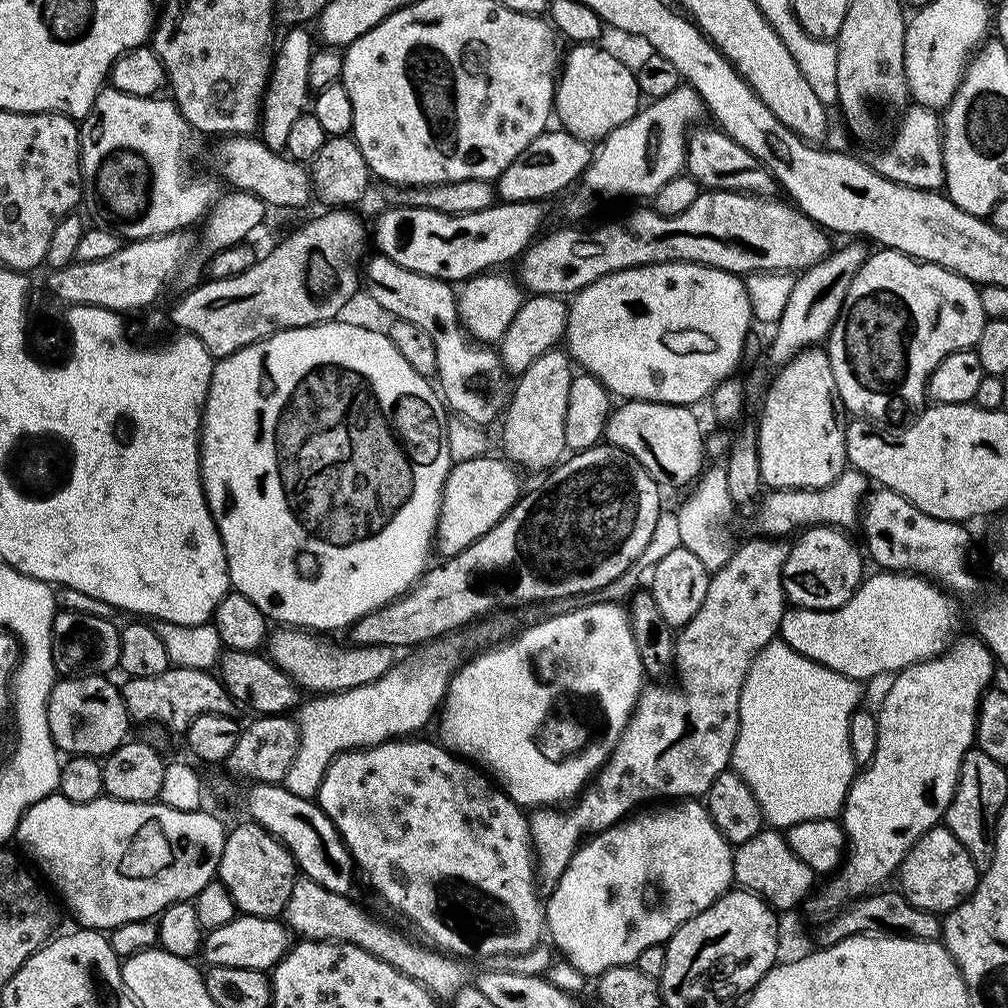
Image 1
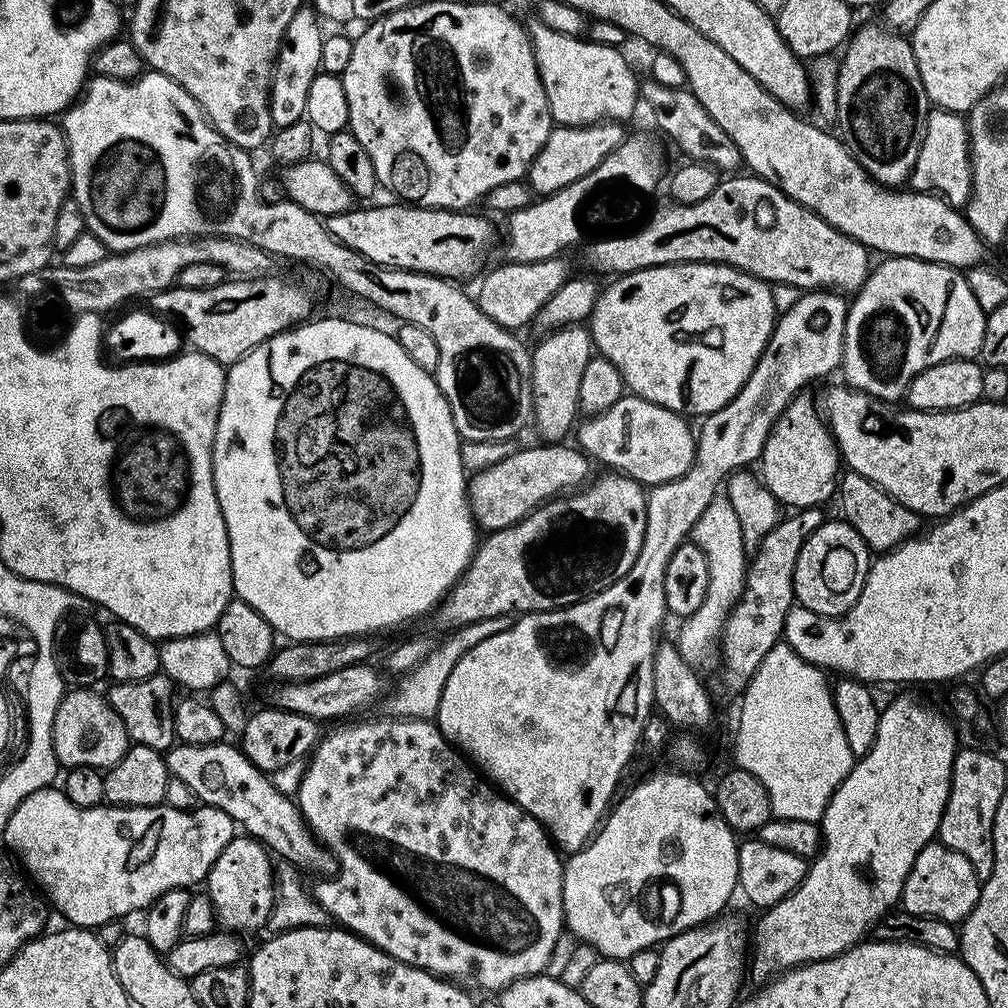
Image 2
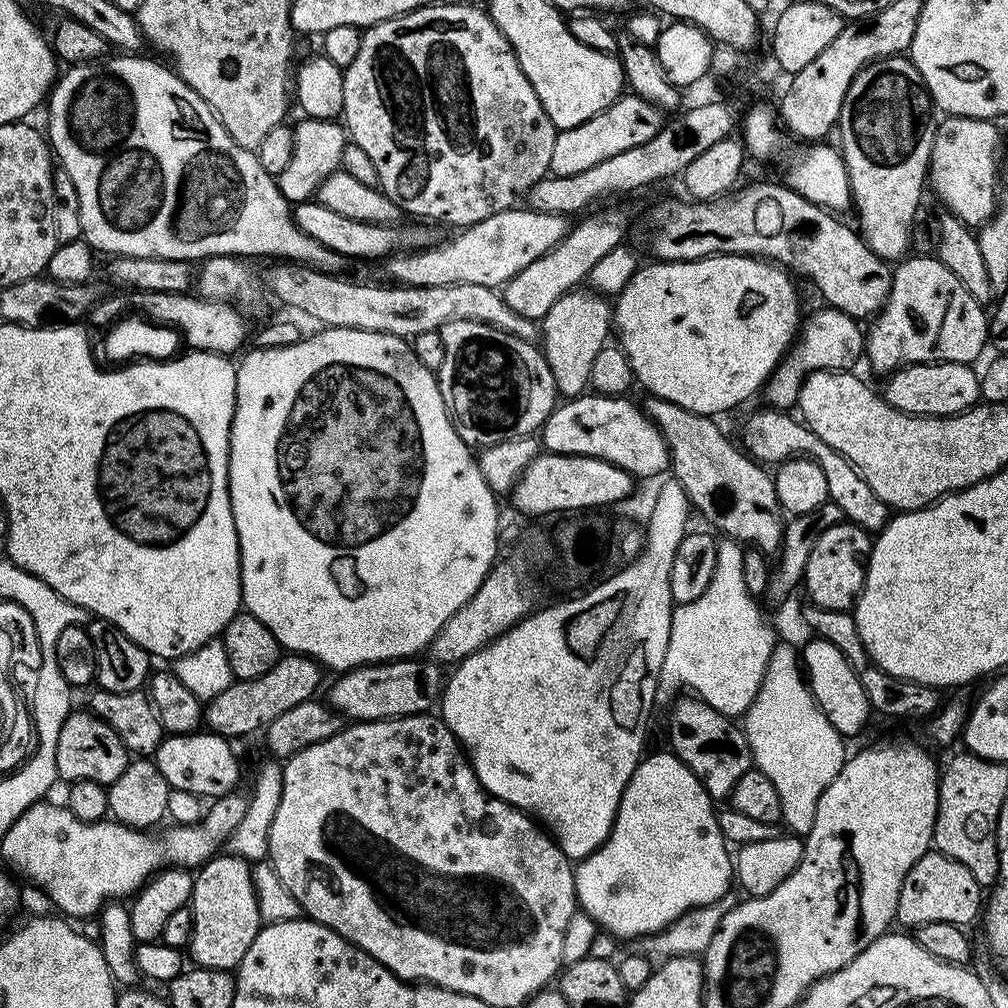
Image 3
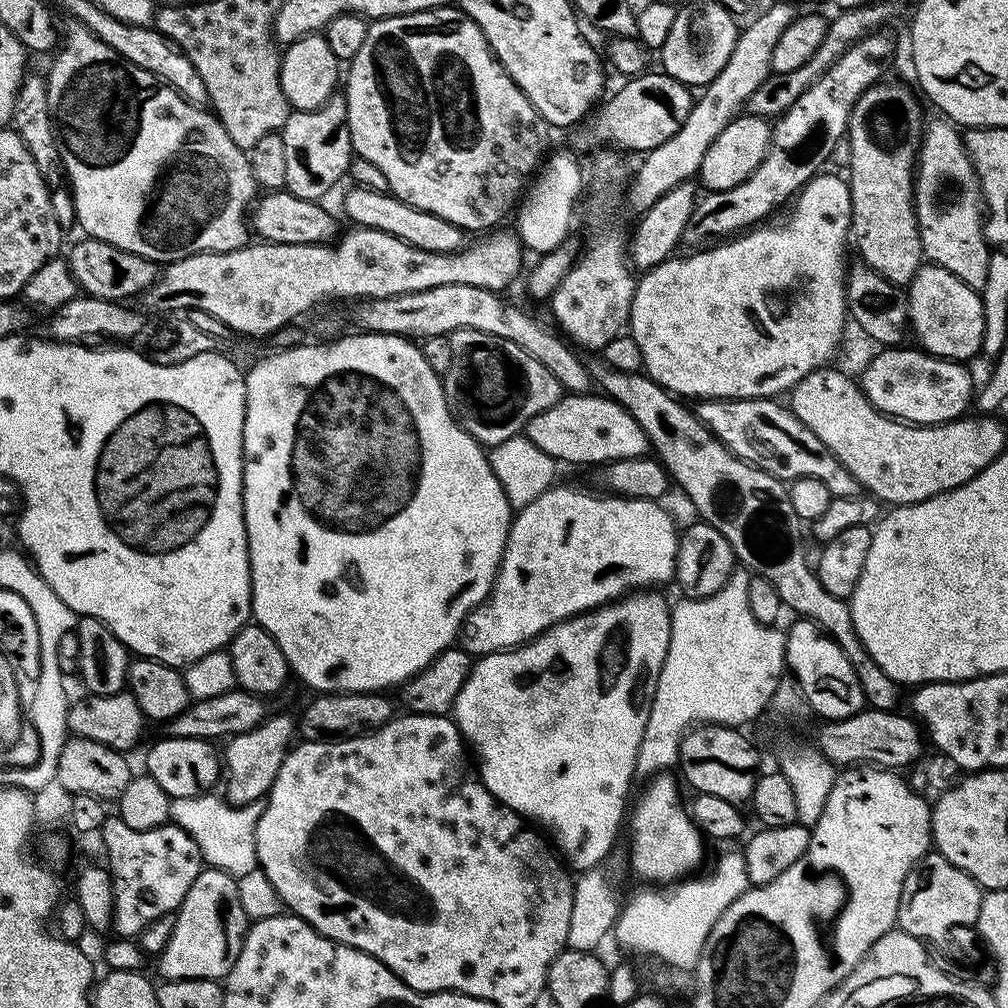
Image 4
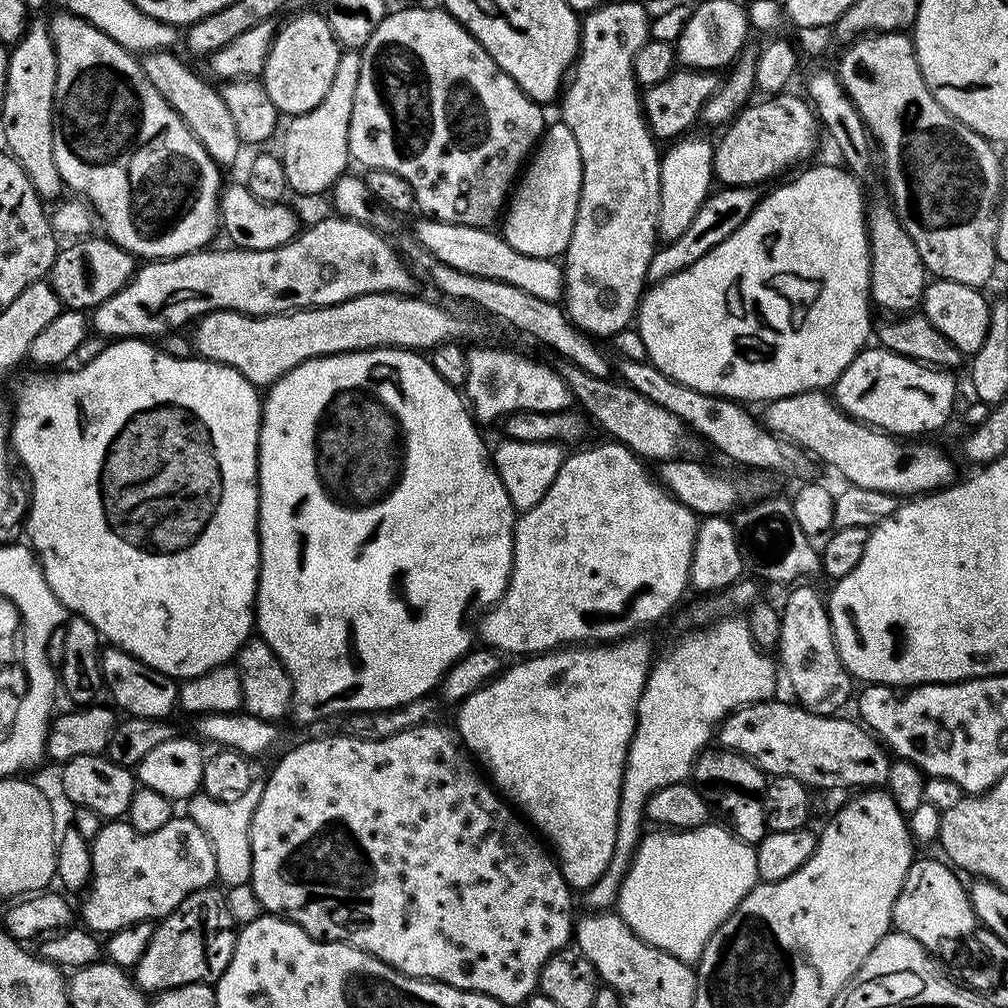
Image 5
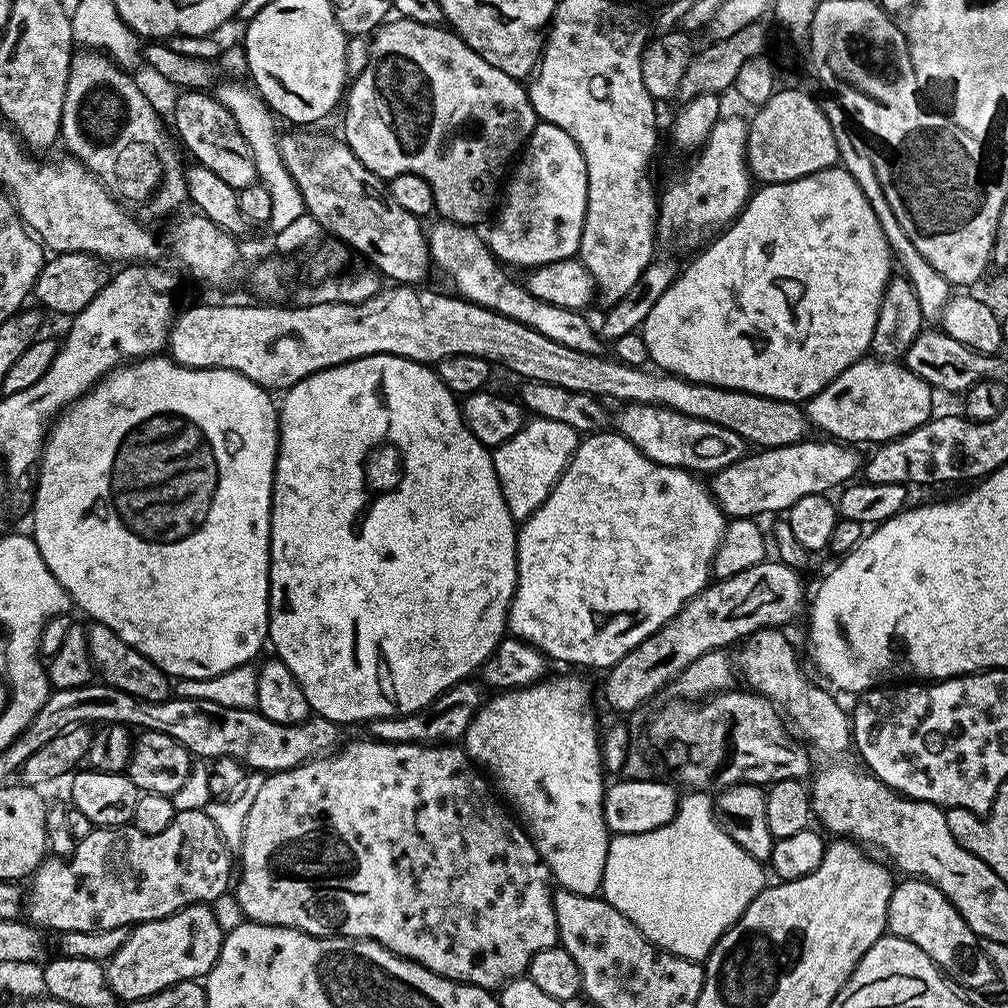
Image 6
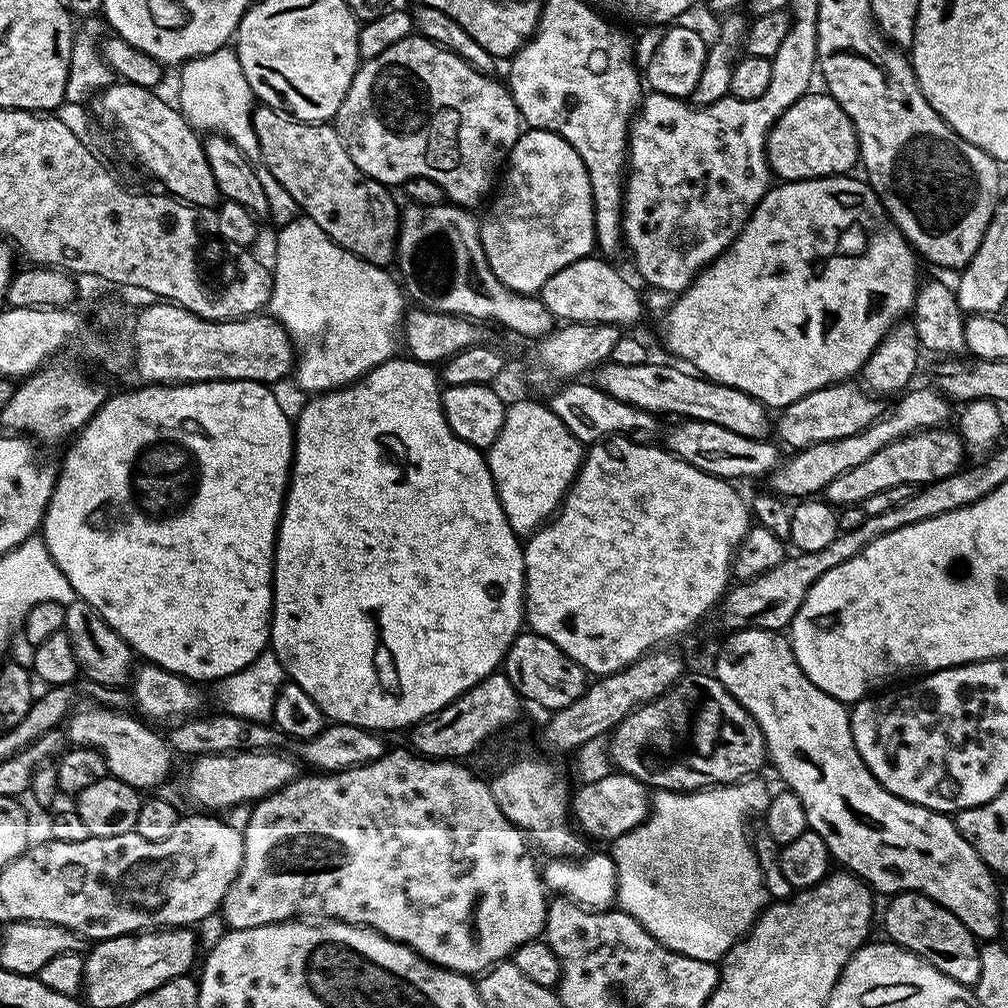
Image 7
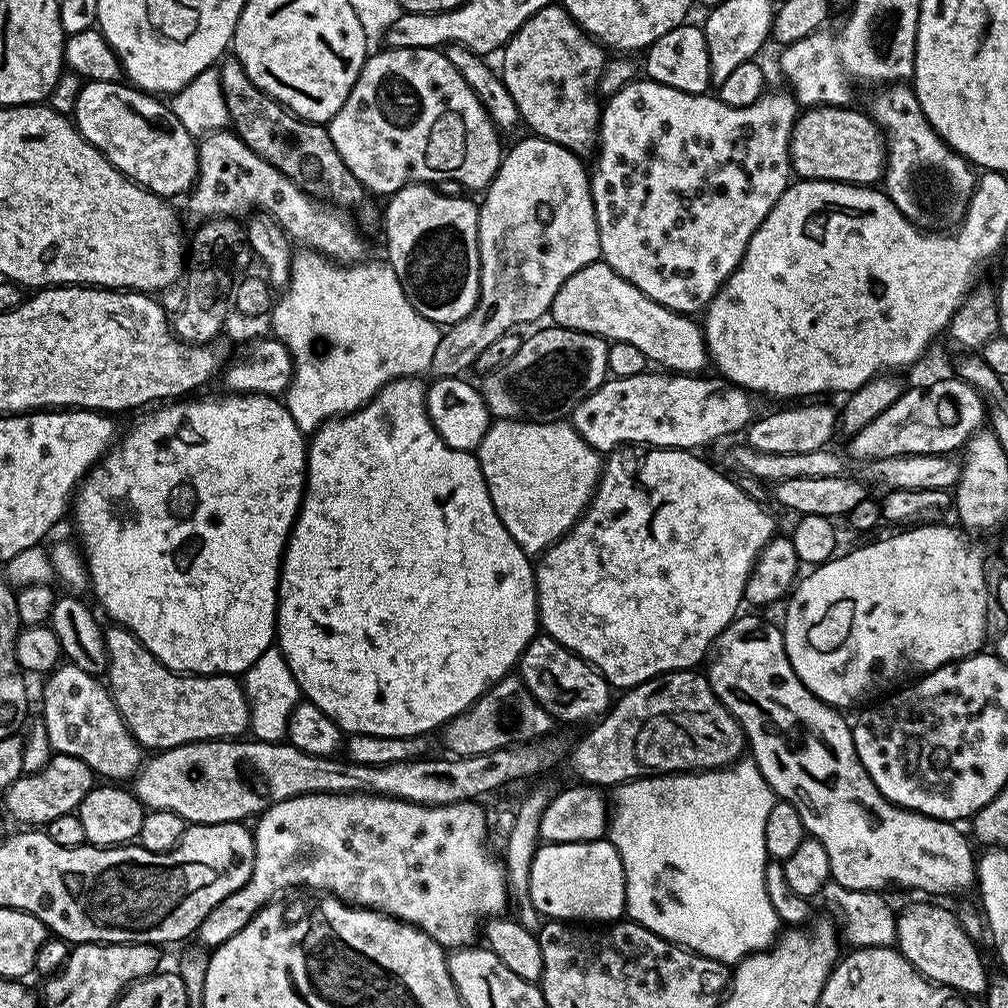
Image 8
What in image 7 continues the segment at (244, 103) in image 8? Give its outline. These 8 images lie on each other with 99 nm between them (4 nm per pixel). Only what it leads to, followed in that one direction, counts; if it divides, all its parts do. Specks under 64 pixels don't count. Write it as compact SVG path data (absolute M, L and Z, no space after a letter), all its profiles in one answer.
M267 106L252 109L252 126L261 147L263 166L278 180L287 194L294 198L297 209L313 219L340 247L376 267L389 267L397 259L396 242L400 235L401 209L396 209L396 200L391 196L389 185L370 178L350 158L342 138L328 122L309 122L289 118L283 111Z

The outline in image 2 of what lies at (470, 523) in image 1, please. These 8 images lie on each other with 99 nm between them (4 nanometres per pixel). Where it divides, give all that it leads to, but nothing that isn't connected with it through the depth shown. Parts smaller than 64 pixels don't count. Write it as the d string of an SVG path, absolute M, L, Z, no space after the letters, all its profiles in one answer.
M544 442L541 448L520 446L502 458L502 462L475 473L468 481L468 505L472 507L472 518L477 525L485 533L511 528L540 505L581 487L589 479L590 460L579 447L569 444Z

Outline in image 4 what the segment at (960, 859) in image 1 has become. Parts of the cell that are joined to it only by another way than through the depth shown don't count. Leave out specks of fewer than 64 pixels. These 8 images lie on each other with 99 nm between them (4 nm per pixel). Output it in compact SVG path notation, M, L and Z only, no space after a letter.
M930 850L904 879L896 915L899 931L921 942L936 940L939 936L947 937L954 926L975 925L981 897L982 889L966 873L946 862L940 852Z

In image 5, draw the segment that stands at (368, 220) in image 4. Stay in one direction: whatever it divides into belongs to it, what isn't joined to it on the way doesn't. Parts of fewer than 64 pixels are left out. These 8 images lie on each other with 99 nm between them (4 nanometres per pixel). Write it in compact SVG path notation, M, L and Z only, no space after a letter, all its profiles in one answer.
M420 218L414 238L426 250L430 250L430 254L434 254L438 262L459 272L498 282L510 282L510 286L518 286L518 290L526 290L526 294L534 294L534 298L542 298L551 304L557 303L564 295L564 269L553 257L522 254L514 250L514 246L507 244L503 235L496 233L495 236L488 228Z

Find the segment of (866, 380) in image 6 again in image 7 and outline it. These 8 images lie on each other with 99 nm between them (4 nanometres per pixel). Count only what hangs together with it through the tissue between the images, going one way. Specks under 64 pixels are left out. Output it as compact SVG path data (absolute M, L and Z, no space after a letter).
M841 382L832 384L829 388L814 390L798 398L798 402L783 408L777 415L780 417L775 417L774 420L775 439L781 445L789 444L789 449L799 450L807 448L809 444L846 438L850 434L858 434L862 429L870 427L873 420L881 415L882 408L876 405L879 403L865 392L859 383L852 383L856 382Z

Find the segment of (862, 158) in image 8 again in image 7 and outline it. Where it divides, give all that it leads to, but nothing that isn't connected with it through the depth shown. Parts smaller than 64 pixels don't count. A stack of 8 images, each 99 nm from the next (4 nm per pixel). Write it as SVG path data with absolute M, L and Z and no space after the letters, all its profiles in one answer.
M809 90L790 110L786 110L776 120L776 125L770 130L768 141L766 142L766 154L768 155L768 166L773 177L781 181L789 180L817 180L823 176L843 176L853 171L852 167L857 167L860 159L860 143L856 137L854 126L850 118L838 106L838 102L827 91Z

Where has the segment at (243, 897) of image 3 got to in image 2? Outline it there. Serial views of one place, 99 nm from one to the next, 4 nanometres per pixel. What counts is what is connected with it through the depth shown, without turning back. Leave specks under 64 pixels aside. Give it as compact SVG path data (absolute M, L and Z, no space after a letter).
M247 834L233 836L210 870L206 891L212 899L216 922L221 929L237 934L263 929L271 916L276 896L274 860L269 849Z

